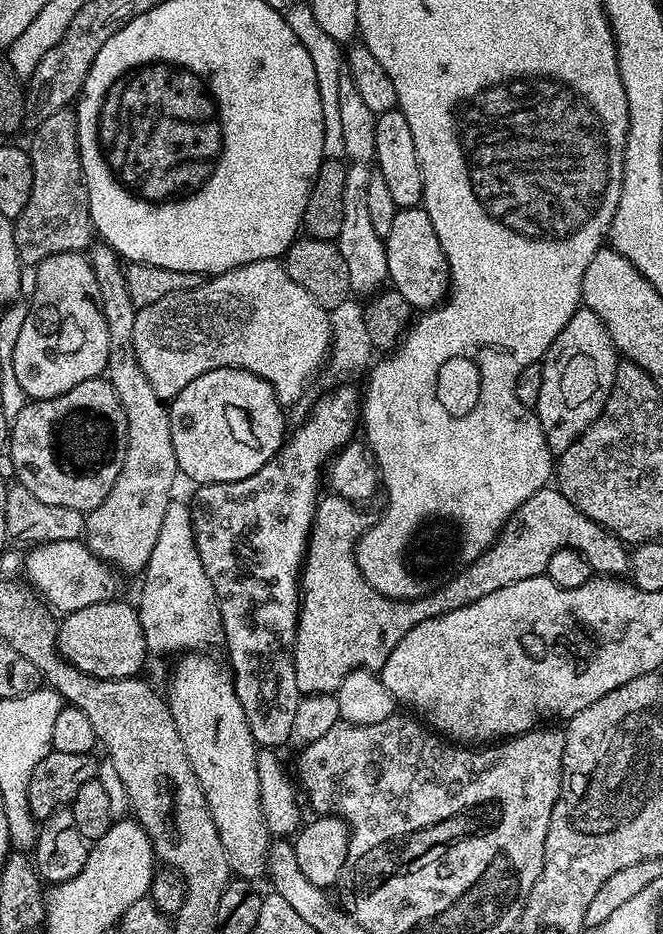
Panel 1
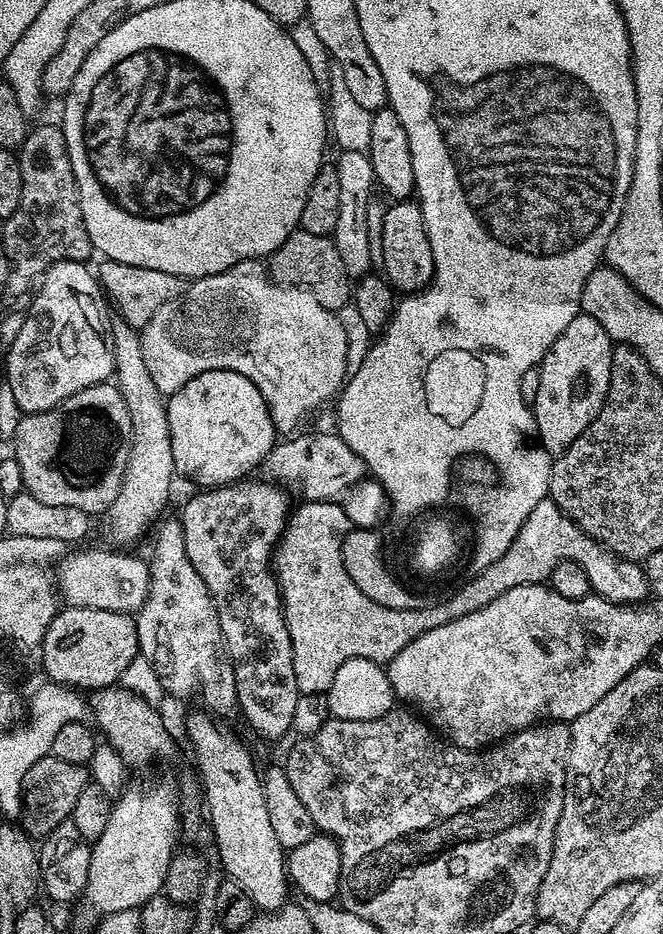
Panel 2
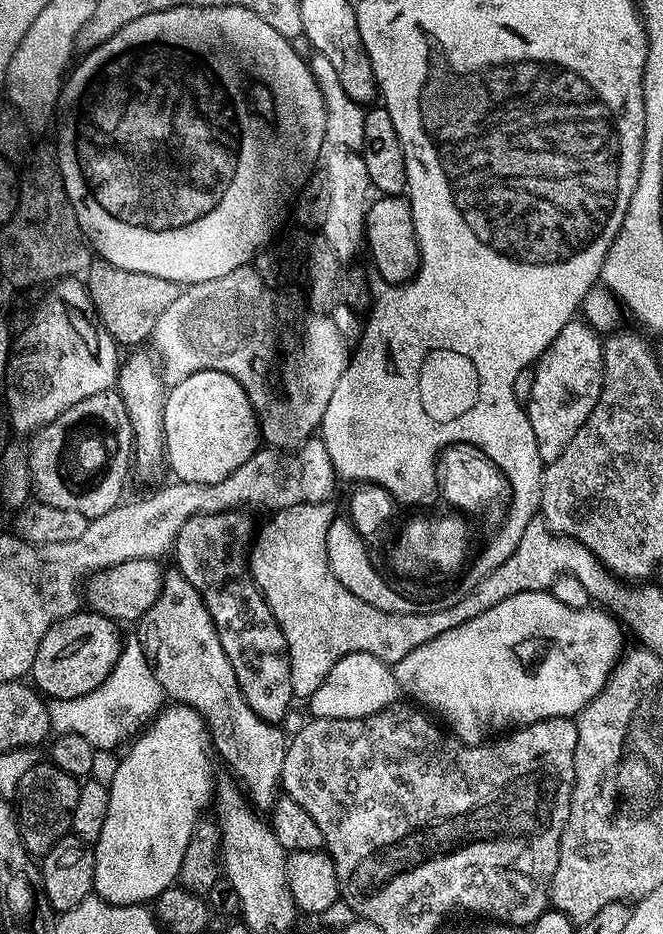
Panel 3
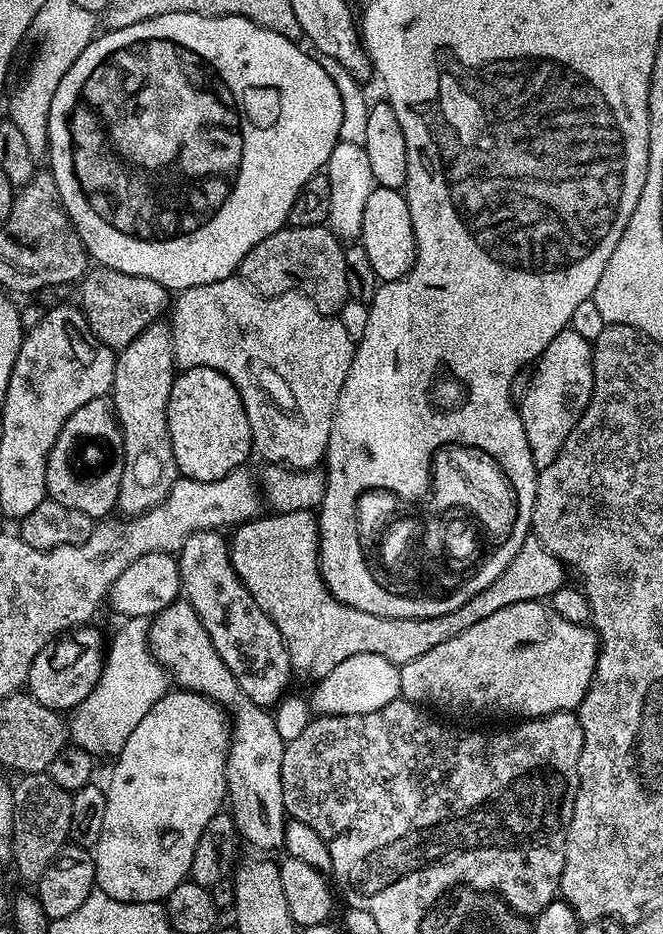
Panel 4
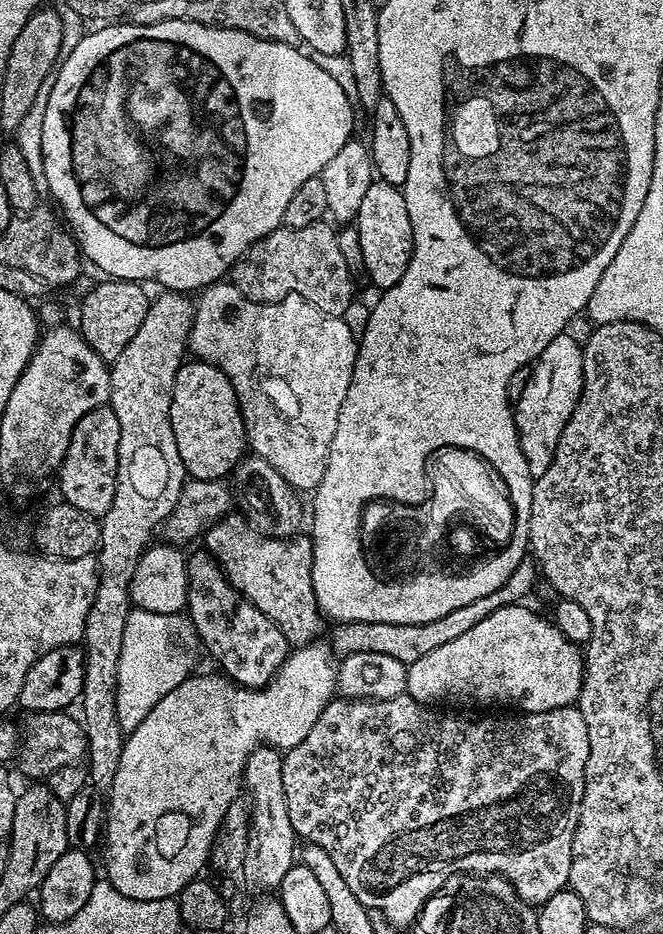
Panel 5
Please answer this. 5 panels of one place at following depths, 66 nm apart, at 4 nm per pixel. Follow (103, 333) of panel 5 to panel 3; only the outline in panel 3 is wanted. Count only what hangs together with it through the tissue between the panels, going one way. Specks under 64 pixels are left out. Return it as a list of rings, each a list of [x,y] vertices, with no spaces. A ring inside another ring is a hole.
[[[93,259],[86,273],[86,287],[96,316],[102,326],[116,339],[117,345],[140,346],[151,337],[154,322],[178,298],[181,285],[154,274],[138,274],[138,270],[122,270],[110,262]]]

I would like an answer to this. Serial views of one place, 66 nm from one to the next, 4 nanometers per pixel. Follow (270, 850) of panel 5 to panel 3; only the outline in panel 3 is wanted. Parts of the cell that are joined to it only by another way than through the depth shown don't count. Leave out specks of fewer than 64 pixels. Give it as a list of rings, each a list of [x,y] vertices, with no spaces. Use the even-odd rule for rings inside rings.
[[[179,570],[165,571],[158,602],[154,602],[150,610],[146,610],[146,614],[138,621],[138,628],[140,628],[138,633],[140,645],[148,663],[152,665],[154,678],[158,678],[165,697],[177,704],[190,706],[203,717],[211,736],[211,747],[218,756],[220,751],[221,758],[228,763],[229,770],[233,772],[231,775],[247,796],[248,803],[257,813],[271,813],[278,799],[278,789],[281,787],[280,775],[284,761],[286,733],[283,727],[258,718],[258,714],[250,710],[246,698],[242,698],[238,678],[234,678],[234,666],[230,666],[230,658],[226,650],[222,650],[222,642],[218,638],[218,630],[214,626],[210,610],[206,610],[206,602],[198,594],[196,587]]]

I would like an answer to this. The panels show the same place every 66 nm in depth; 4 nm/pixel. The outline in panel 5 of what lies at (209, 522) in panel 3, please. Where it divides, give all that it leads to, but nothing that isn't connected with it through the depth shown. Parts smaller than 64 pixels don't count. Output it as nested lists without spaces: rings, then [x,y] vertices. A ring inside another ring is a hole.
[[[199,550],[193,556],[187,557],[188,561],[188,603],[186,605],[186,616],[192,619],[196,632],[200,635],[202,643],[208,647],[208,652],[221,664],[223,675],[229,680],[237,683],[242,688],[265,688],[271,684],[280,667],[284,665],[290,651],[288,639],[282,634],[280,627],[262,610],[258,610],[253,604],[236,589],[227,576],[224,569],[212,559],[206,550]]]

